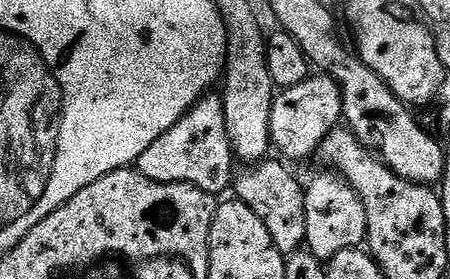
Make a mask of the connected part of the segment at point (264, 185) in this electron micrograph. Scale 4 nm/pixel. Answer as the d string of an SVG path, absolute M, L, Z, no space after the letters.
M271 160L244 164L233 177L234 196L244 201L253 215L265 223L265 231L269 231L275 246L284 255L290 255L300 252L305 245L305 185L290 173L284 162Z

